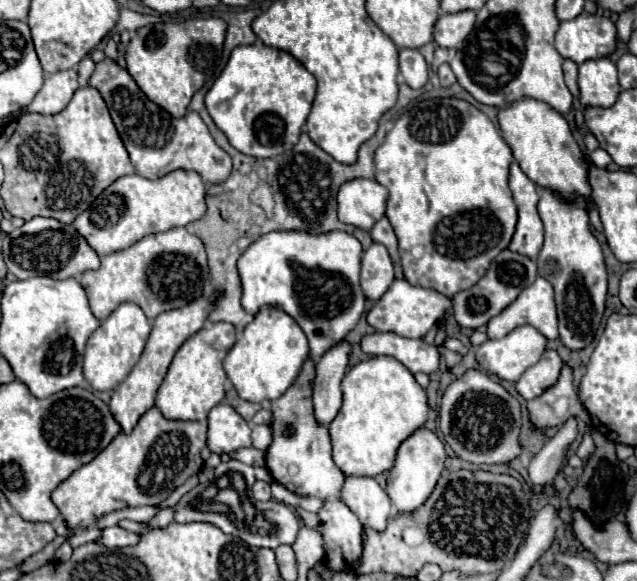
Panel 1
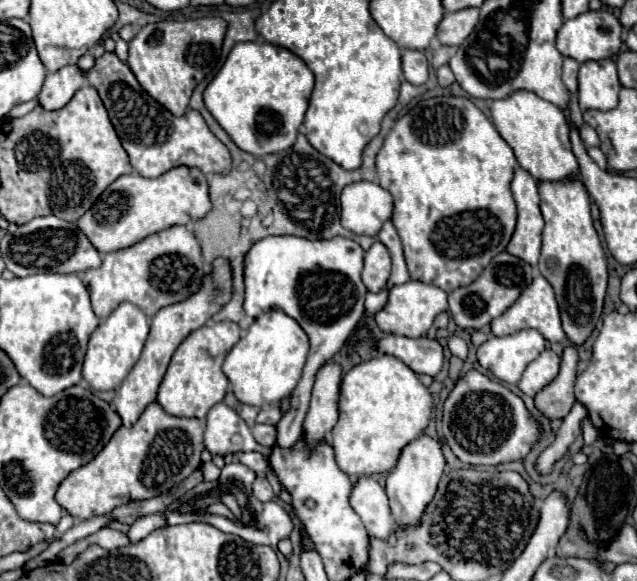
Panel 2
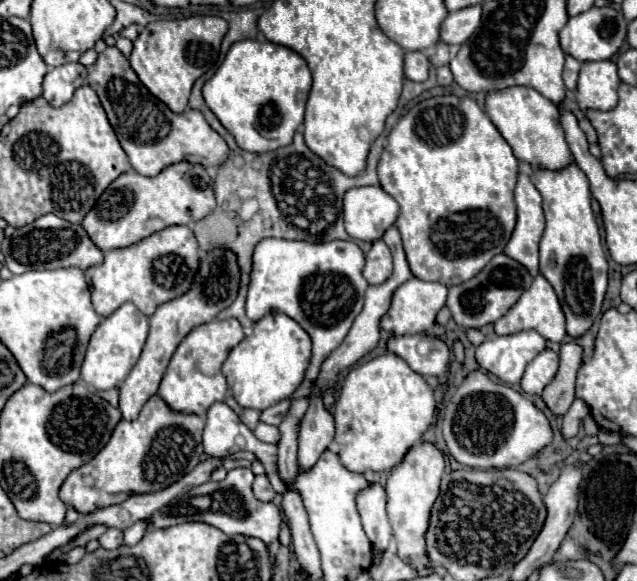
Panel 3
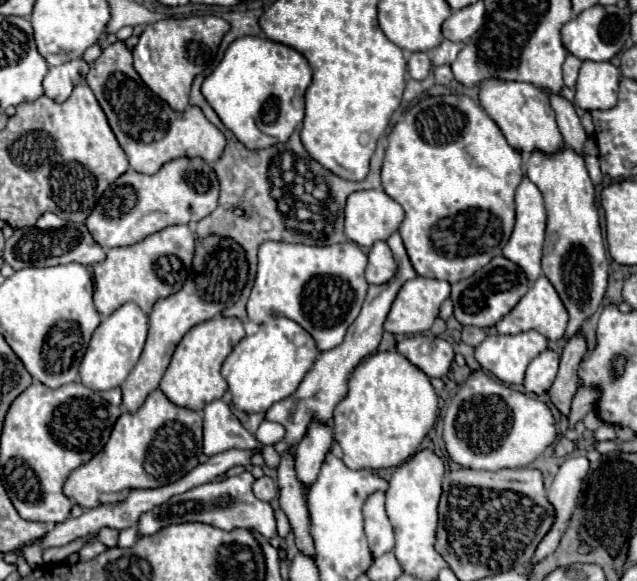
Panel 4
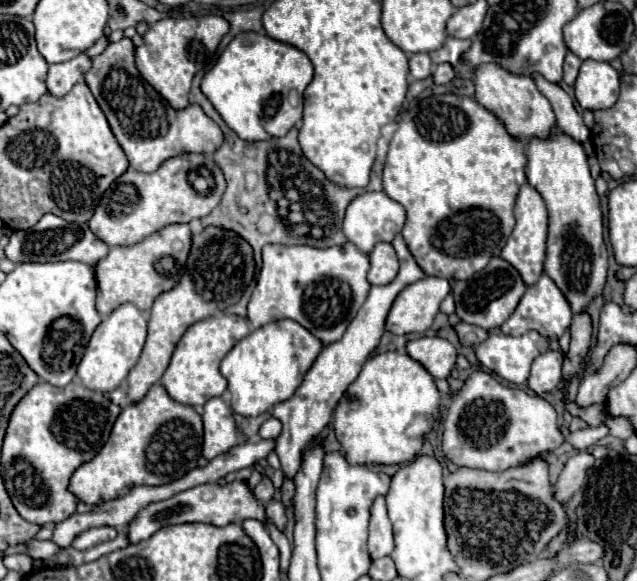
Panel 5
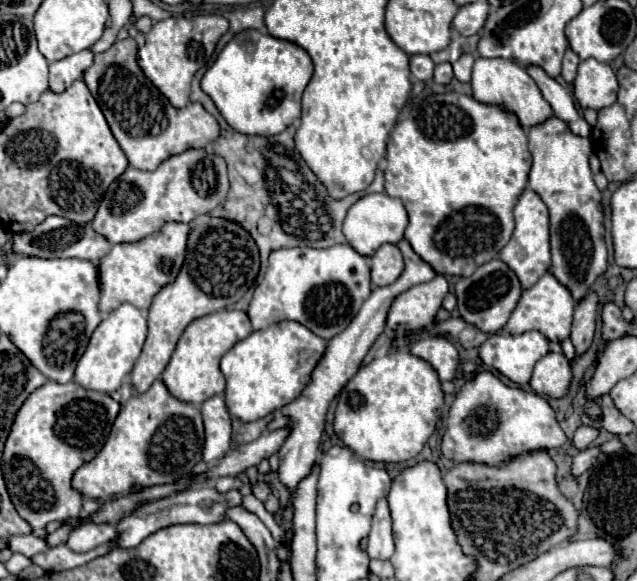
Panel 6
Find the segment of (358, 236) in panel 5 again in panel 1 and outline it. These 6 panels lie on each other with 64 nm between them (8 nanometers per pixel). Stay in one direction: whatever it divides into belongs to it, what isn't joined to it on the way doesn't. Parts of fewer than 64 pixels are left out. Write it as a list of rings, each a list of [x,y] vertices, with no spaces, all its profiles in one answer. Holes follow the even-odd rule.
[[[350,180],[338,192],[338,218],[360,230],[370,230],[386,214],[388,190],[376,180]]]

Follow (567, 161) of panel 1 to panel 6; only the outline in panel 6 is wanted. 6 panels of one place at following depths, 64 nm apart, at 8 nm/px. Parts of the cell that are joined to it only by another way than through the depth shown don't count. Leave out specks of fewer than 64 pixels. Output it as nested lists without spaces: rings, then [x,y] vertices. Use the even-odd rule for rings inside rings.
[[[478,56],[474,60],[472,66],[472,94],[476,100],[484,102],[484,104],[498,104],[504,106],[506,110],[512,110],[520,124],[530,128],[532,124],[538,124],[540,120],[546,120],[548,116],[552,116],[552,108],[550,104],[544,100],[542,92],[536,88],[534,80],[526,74],[526,70],[518,64],[514,64],[512,60],[504,60],[504,58],[482,58]]]

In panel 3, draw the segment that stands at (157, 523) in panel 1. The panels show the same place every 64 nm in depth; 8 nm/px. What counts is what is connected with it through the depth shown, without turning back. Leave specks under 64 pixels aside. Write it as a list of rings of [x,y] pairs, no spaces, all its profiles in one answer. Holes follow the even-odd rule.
[[[140,520],[140,522],[136,522],[132,528],[126,528],[126,530],[124,530],[124,544],[126,544],[126,546],[138,544],[146,530],[148,530],[148,522],[146,522],[146,520],[144,520],[144,522]]]

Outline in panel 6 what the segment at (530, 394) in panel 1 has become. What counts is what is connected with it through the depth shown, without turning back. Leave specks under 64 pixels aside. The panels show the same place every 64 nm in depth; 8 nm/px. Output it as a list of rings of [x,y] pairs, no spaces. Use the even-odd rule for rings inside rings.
[[[546,354],[534,366],[530,386],[540,396],[564,398],[572,380],[572,364],[564,354]]]

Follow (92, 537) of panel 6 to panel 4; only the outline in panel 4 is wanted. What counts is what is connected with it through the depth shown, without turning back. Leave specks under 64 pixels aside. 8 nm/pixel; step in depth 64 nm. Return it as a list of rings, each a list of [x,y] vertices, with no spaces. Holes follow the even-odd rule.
[[[100,528],[98,534],[94,538],[90,538],[88,542],[94,542],[94,540],[100,540],[102,544],[106,544],[108,548],[114,548],[116,542],[118,542],[118,530],[112,530],[112,528]]]

